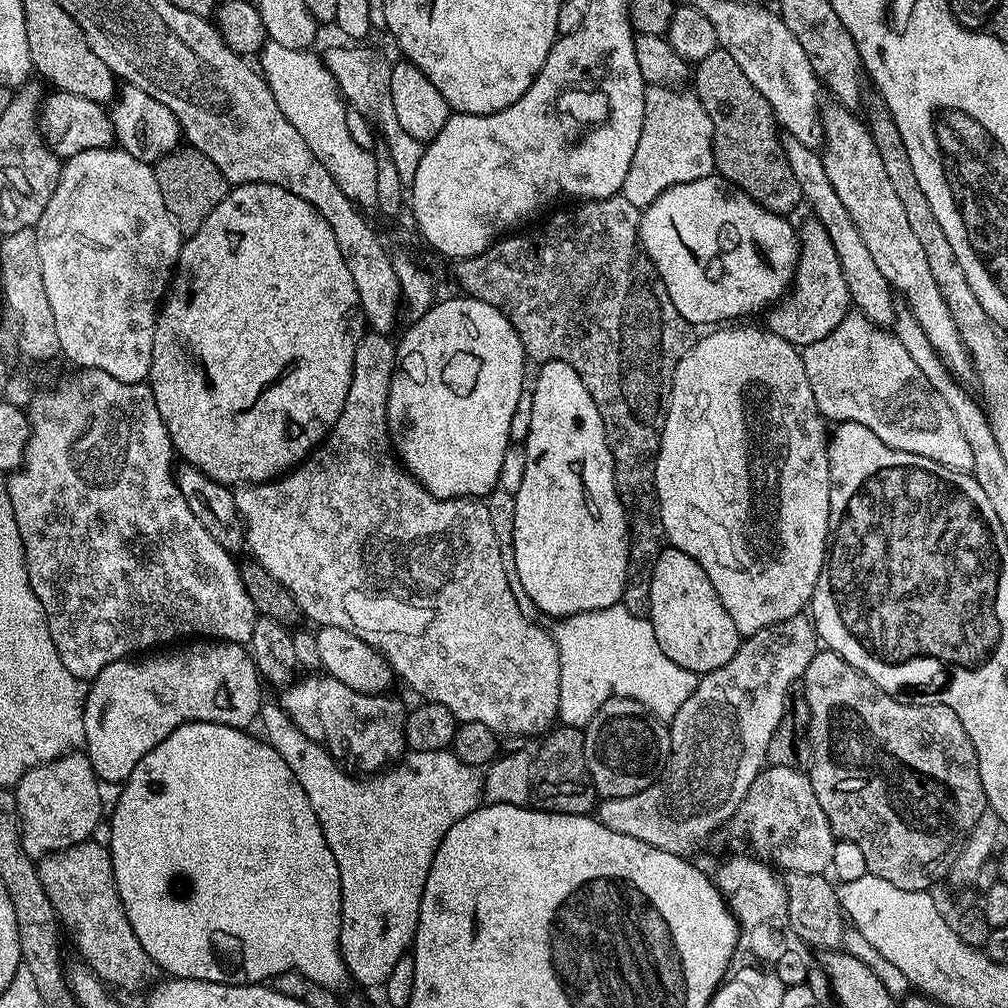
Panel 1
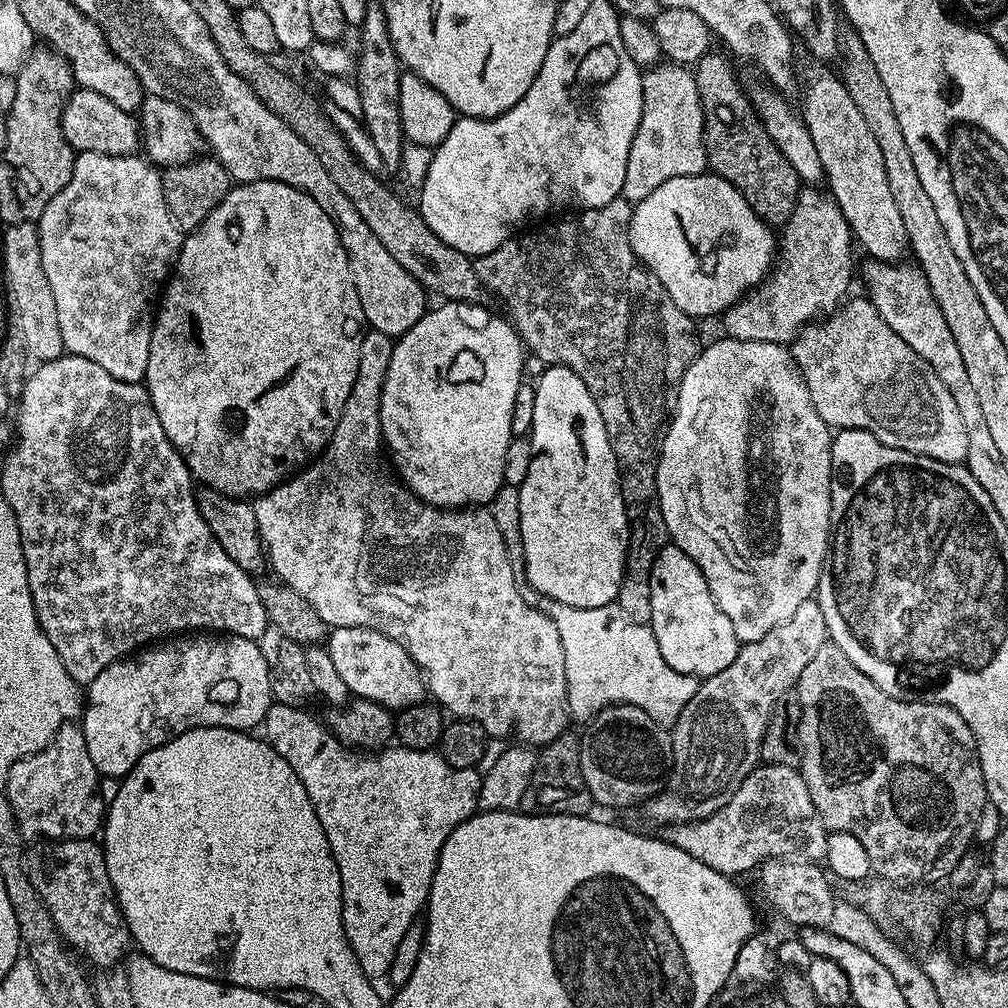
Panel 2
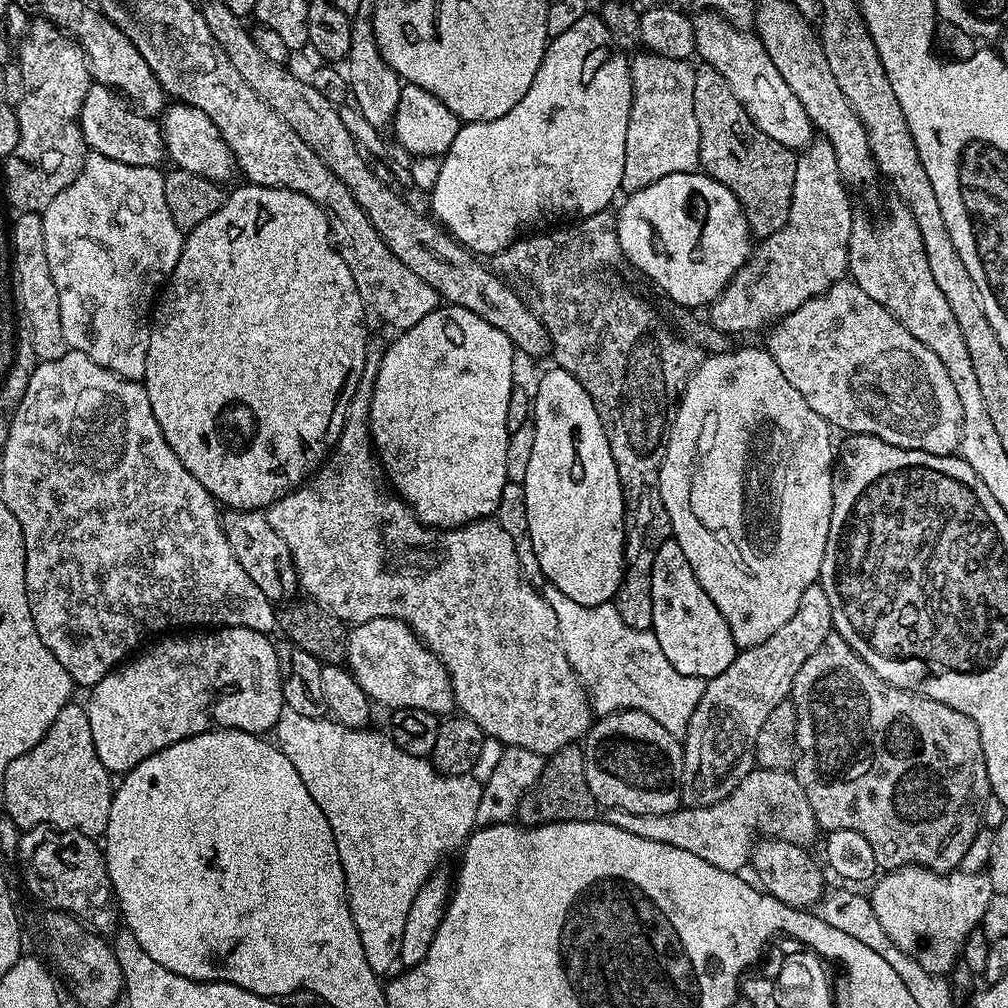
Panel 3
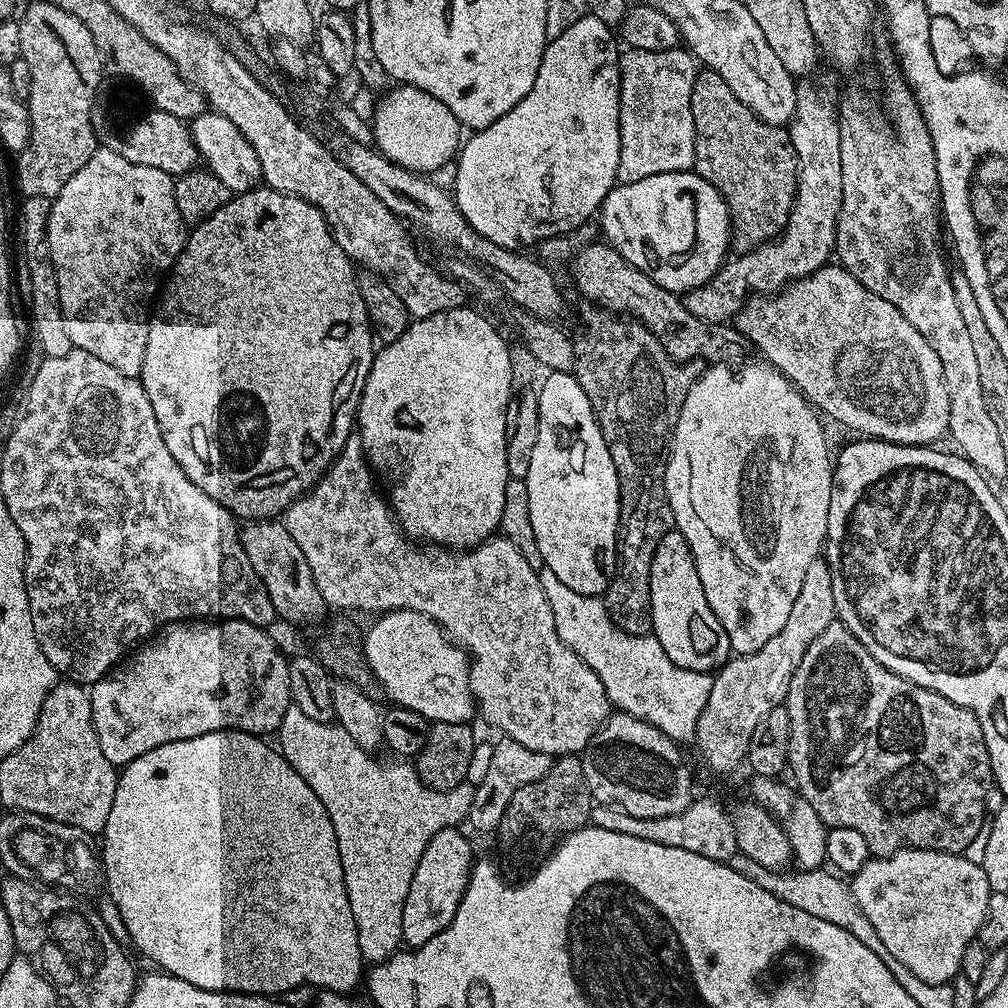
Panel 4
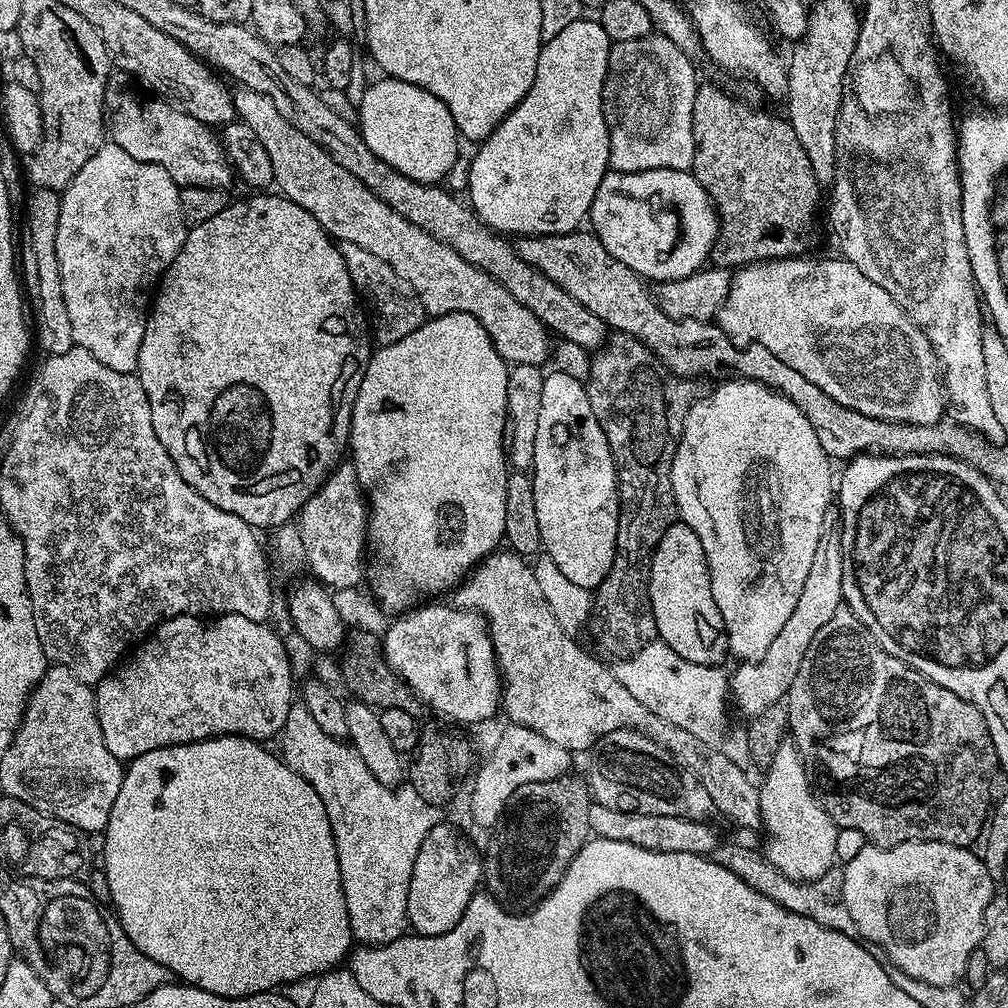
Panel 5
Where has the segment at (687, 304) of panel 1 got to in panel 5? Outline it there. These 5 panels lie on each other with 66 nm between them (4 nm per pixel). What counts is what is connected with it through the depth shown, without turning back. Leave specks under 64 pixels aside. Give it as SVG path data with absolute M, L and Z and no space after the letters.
M610 170L594 194L590 228L618 262L626 262L645 281L663 282L686 278L709 263L720 221L708 192L691 171Z

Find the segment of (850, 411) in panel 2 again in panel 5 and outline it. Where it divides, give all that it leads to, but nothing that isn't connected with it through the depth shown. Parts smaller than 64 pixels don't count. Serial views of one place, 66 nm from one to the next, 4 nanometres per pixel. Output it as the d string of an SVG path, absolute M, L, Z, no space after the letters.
M768 258L763 262L745 264L733 275L732 285L724 299L727 304L732 304L732 296L736 296L736 300L740 300L740 308L736 308L736 312L740 312L740 316L736 316L736 312L728 312L728 308L722 305L714 317L715 323L719 324L720 329L728 335L729 332L732 332L732 328L744 328L744 332L748 332L748 328L752 328L752 332L756 332L756 328L784 328L784 332L788 332L788 328L860 328L860 325L865 322L868 325L868 336L784 336L784 340L788 340L788 344L792 344L792 367L794 370L798 370L798 374L802 374L807 380L814 382L814 386L818 386L818 390L822 390L830 398L834 398L834 402L846 406L858 414L866 414L875 420L888 420L892 424L939 424L946 412L942 374L938 369L932 343L928 341L921 328L907 316L902 310L902 306L898 306L898 302L894 302L894 298L890 298L890 294L886 294L886 290L882 290L882 286L878 286L878 282L870 282L866 278L866 274L862 274L862 270L858 270L858 266L854 266L850 261L843 258L835 258L836 260L800 259L804 258Z

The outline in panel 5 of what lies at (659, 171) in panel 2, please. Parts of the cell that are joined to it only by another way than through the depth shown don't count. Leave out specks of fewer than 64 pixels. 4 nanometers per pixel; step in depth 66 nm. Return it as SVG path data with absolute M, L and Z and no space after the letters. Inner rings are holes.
M651 34L646 37L634 38L632 41L618 41L613 43L610 50L610 62L608 63L608 73L611 74L612 80L604 80L610 82L612 92L616 92L614 98L614 110L610 112L610 106L604 106L604 117L608 119L608 124L616 124L616 128L609 131L614 137L614 142L618 146L618 158L620 164L615 168L618 172L641 172L642 170L678 170L679 172L687 172L692 167L692 159L694 158L694 130L692 129L692 110L694 108L694 94L698 87L698 79L696 80L696 68L693 61L682 50L678 50L678 46L674 46L674 42L670 42L670 38L659 34ZM624 92L640 92L640 96L624 96Z

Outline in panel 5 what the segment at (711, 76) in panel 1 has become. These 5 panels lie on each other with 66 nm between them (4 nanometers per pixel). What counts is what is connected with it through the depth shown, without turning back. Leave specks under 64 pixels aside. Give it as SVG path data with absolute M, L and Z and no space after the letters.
M701 83L694 94L692 110L694 158L690 169L708 192L720 221L720 233L712 247L711 263L717 268L739 270L745 264L767 258L792 258L804 248L804 236L812 232L816 207L820 204L821 181L816 179L810 158L794 134L794 126L783 115L767 116L740 100L735 100L716 84Z

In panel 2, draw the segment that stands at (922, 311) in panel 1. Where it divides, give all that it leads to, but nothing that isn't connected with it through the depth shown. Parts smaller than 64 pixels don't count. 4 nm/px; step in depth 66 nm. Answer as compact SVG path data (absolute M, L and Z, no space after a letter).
M820 62L809 63L809 68L802 72L802 80L804 76L804 112L802 111L802 119L806 130L810 130L810 138L814 138L814 146L818 149L818 158L822 158L822 166L824 167L824 175L826 177L827 191L830 193L833 200L842 210L842 214L848 223L848 229L851 230L853 237L858 241L862 247L868 251L867 255L876 260L885 262L896 262L901 259L903 252L909 251L908 235L906 234L906 226L902 226L902 214L898 214L898 202L894 202L894 194L890 194L890 182L886 182L886 165L882 162L882 153L878 147L878 141L874 139L873 132L870 131L870 125L862 118L862 113L858 111L858 106L854 106L854 98L850 98L850 90L846 90L843 80L835 71L832 72L831 67L825 66Z

